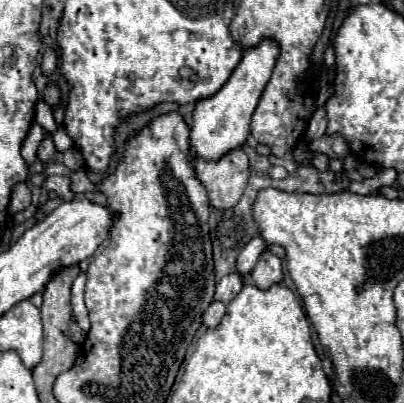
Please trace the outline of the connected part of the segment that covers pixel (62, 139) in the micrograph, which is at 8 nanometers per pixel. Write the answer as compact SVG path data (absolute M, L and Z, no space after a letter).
M62 124L56 128L56 146L58 146L58 150L60 150L60 152L64 152L66 148L72 148L72 146L74 146L72 138L66 134L66 130L64 130L64 126L62 126Z

